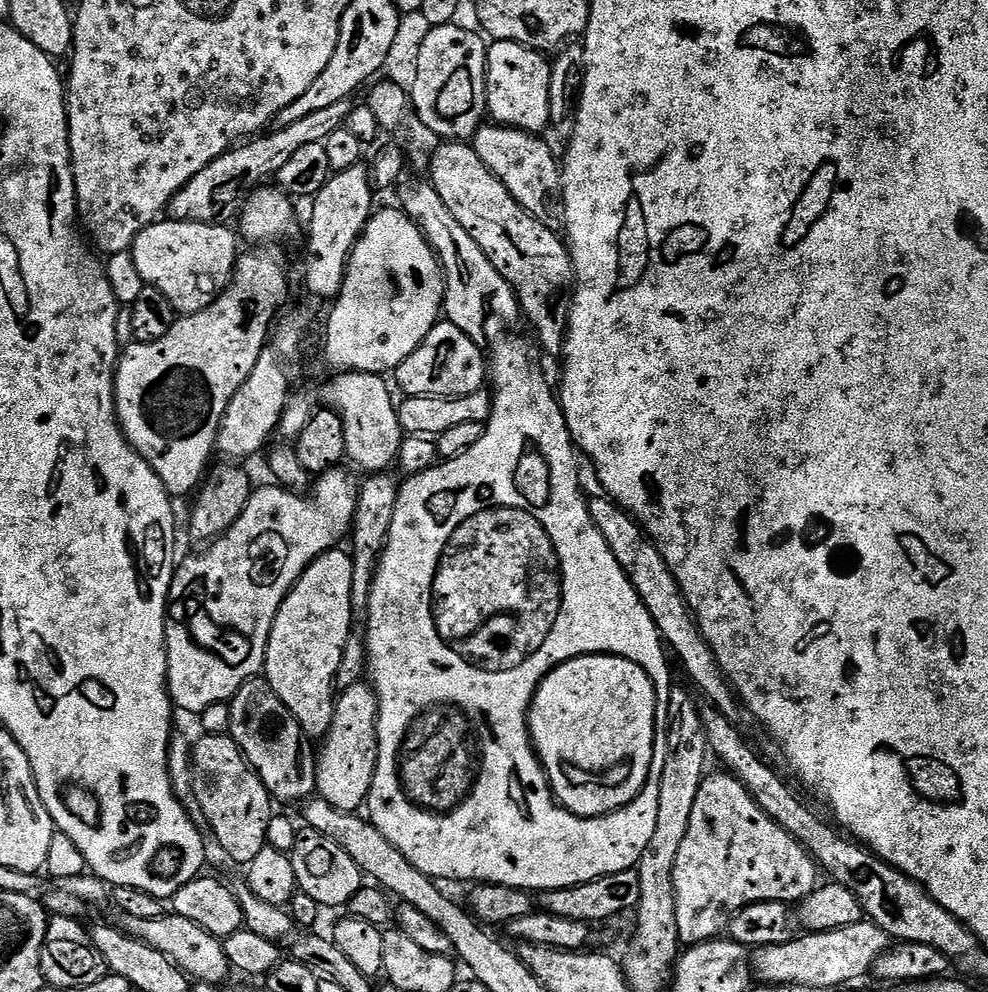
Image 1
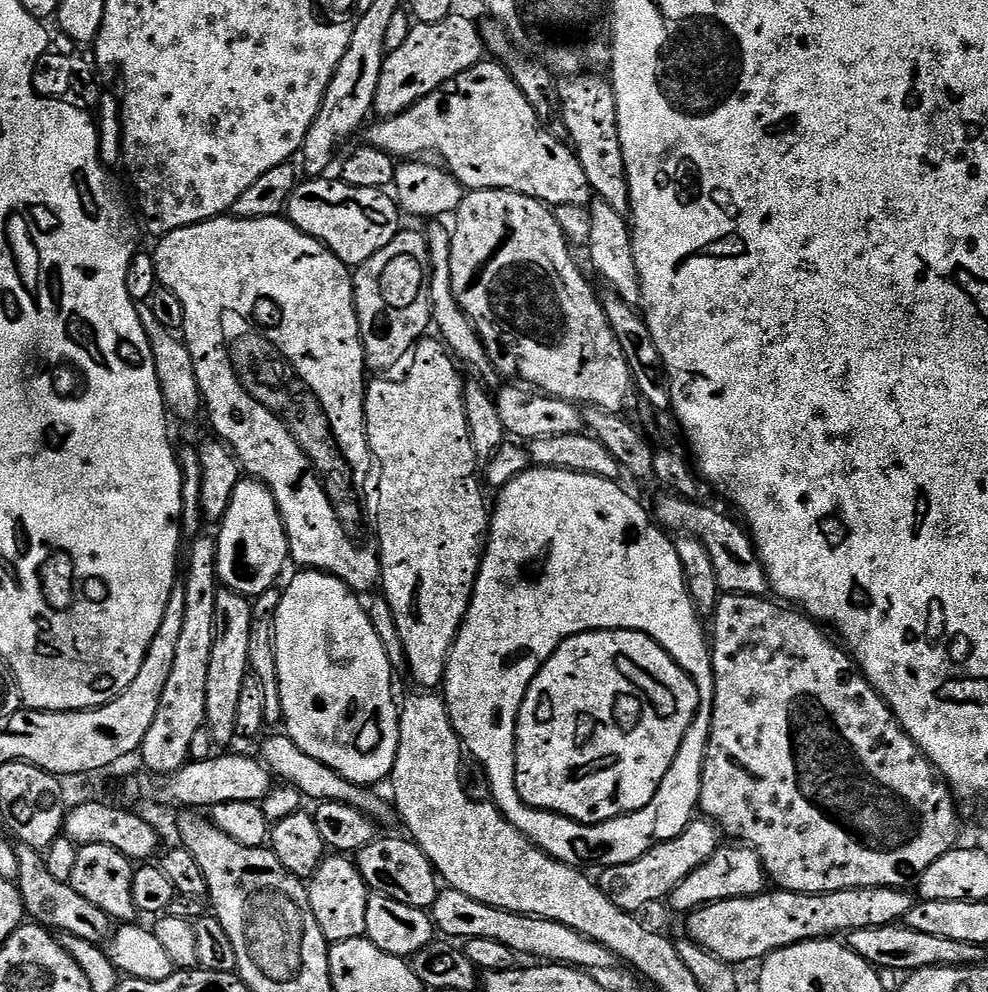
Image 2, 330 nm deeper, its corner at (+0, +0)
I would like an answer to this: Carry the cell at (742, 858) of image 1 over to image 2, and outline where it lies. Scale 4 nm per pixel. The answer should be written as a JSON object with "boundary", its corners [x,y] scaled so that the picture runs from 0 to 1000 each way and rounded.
{"boundary":[[[733,599],[725,608],[721,633],[719,629],[723,675],[720,703],[723,716],[717,755],[713,757],[707,818],[726,832],[734,844],[742,843],[745,846],[742,848],[763,855],[778,888],[786,896],[821,903],[835,903],[837,899],[861,895],[918,896],[922,887],[923,890],[930,888],[935,879],[941,877],[941,873],[945,873],[945,869],[949,869],[949,865],[953,865],[953,861],[957,861],[969,850],[968,838],[972,835],[972,827],[968,824],[969,803],[954,785],[949,784],[947,775],[935,763],[935,758],[907,727],[907,721],[899,709],[883,695],[873,680],[868,679],[859,658],[853,652],[845,653],[834,642],[834,637],[830,634],[833,632],[827,626],[793,608],[780,609],[779,606],[780,604],[771,601]]]}

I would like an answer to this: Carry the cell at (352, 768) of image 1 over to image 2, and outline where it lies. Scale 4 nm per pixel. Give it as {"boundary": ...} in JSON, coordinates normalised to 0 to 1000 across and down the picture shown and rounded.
{"boundary":[[[426,341],[421,344],[419,350],[413,354],[413,358],[408,359],[392,377],[382,378],[381,383],[373,382],[370,387],[370,394],[368,397],[368,432],[372,439],[372,453],[376,454],[380,467],[385,467],[385,493],[381,496],[381,528],[379,527],[379,539],[381,547],[385,550],[385,588],[384,592],[387,594],[389,606],[395,611],[395,615],[399,619],[399,628],[403,630],[403,643],[407,645],[407,651],[411,657],[413,664],[412,676],[417,677],[417,681],[422,685],[424,693],[429,696],[441,696],[448,691],[449,676],[453,670],[453,657],[460,651],[462,640],[466,638],[466,632],[470,629],[470,620],[474,617],[474,611],[478,606],[478,592],[482,586],[482,580],[486,574],[486,563],[490,558],[490,549],[492,547],[492,535],[496,527],[496,512],[495,509],[490,509],[490,500],[486,497],[486,484],[482,481],[482,468],[484,468],[484,461],[480,458],[480,450],[476,446],[476,429],[472,425],[472,409],[470,408],[470,388],[466,383],[466,375],[462,372],[464,370],[463,364],[455,358],[453,351],[450,350],[444,342],[433,343],[434,341]]]}

